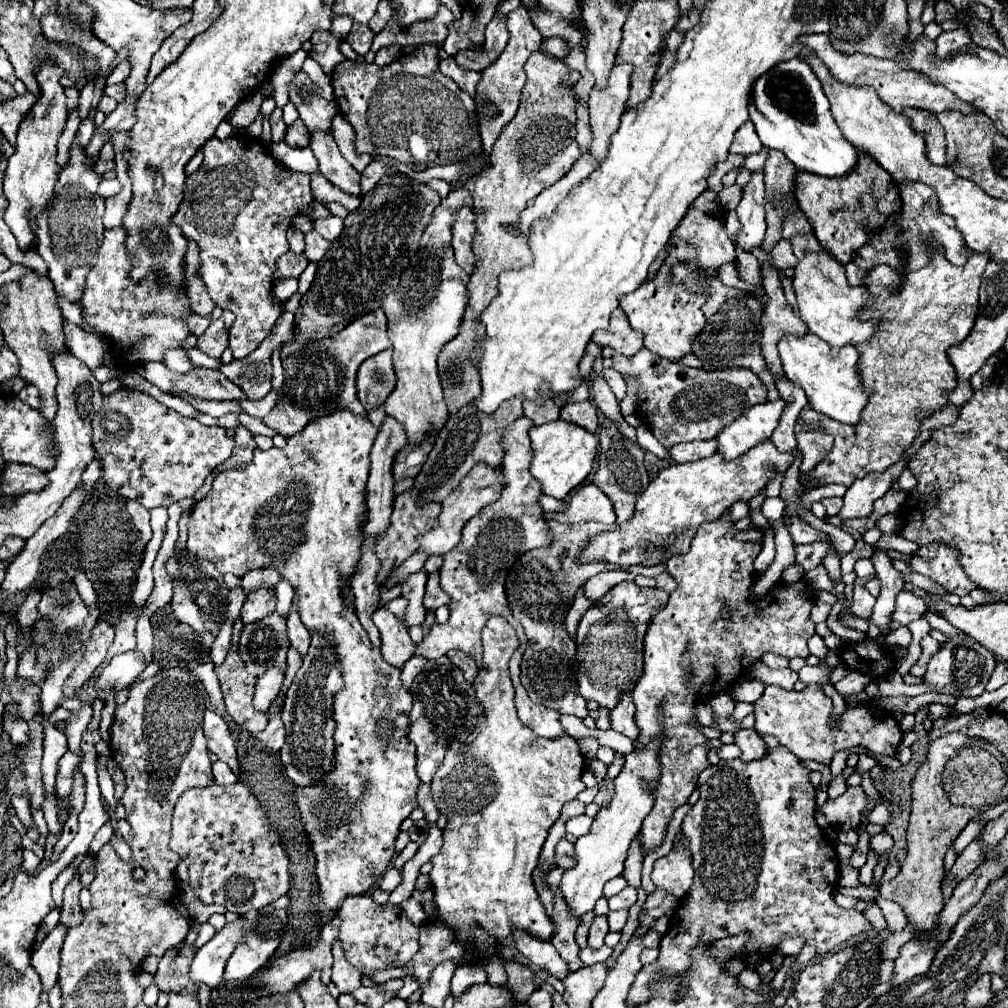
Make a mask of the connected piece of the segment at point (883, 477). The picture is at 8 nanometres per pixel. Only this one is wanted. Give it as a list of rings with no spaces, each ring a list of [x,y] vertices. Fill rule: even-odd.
[[[898,461],[890,469],[886,469],[884,473],[870,473],[868,477],[854,481],[846,491],[844,505],[838,513],[840,521],[866,519],[872,513],[874,501],[890,489],[894,479],[900,477],[900,471],[904,465],[906,465],[904,461]]]

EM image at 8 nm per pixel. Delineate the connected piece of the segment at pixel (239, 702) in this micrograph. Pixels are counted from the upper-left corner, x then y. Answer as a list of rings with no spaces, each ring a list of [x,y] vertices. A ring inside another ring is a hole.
[[[230,645],[224,663],[216,665],[214,671],[220,681],[226,711],[232,715],[232,719],[250,733],[264,731],[268,719],[264,713],[258,713],[252,705],[256,677],[246,673],[244,661],[238,653],[238,645]]]

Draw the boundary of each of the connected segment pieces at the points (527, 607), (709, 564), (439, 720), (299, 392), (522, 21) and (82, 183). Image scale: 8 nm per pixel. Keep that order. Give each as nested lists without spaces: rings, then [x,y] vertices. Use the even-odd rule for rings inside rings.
[[[546,521],[550,529],[552,543],[548,549],[530,549],[514,565],[506,577],[506,597],[512,615],[522,623],[528,637],[528,651],[522,657],[522,685],[528,691],[528,697],[534,703],[556,709],[558,713],[576,715],[584,719],[588,715],[586,701],[578,693],[578,669],[576,669],[576,643],[564,629],[564,617],[568,607],[574,601],[580,585],[594,577],[594,573],[606,569],[618,569],[608,563],[590,563],[578,565],[574,557],[582,551],[586,541],[602,531],[608,531],[602,523],[582,523],[582,525],[564,525],[558,521]]]
[[[724,513],[722,517],[718,517],[716,521],[710,521],[706,525],[698,527],[698,533],[694,537],[694,541],[690,543],[690,551],[684,555],[674,555],[670,557],[670,561],[666,561],[666,571],[676,579],[678,587],[674,589],[674,593],[670,593],[668,603],[652,617],[646,637],[644,637],[644,673],[638,679],[634,691],[632,691],[632,699],[636,705],[636,725],[640,727],[640,737],[636,741],[636,745],[646,745],[650,741],[650,737],[658,737],[664,735],[664,743],[660,749],[660,765],[662,765],[662,777],[658,781],[658,785],[654,787],[654,807],[652,813],[644,819],[642,823],[642,841],[644,847],[650,851],[658,845],[662,845],[664,839],[664,831],[666,825],[672,819],[672,813],[676,811],[676,807],[684,805],[686,799],[690,797],[690,793],[696,789],[696,779],[698,775],[710,765],[708,763],[708,749],[706,749],[706,737],[698,731],[688,727],[690,717],[696,715],[694,711],[694,703],[700,695],[696,693],[720,693],[724,691],[730,683],[734,683],[752,663],[756,663],[762,653],[766,651],[778,651],[778,655],[784,657],[808,657],[810,651],[806,647],[806,641],[816,633],[814,631],[814,621],[810,621],[810,599],[806,595],[800,593],[802,583],[780,583],[776,585],[766,597],[762,597],[760,601],[752,601],[748,603],[748,595],[750,595],[750,587],[754,583],[754,569],[752,563],[756,559],[756,555],[760,553],[760,545],[752,543],[752,541],[738,541],[736,535],[736,527],[730,521],[728,513]],[[726,599],[726,605],[730,605],[736,615],[730,617],[722,617],[720,615],[720,607],[722,601]],[[688,671],[694,671],[692,681],[688,679]]]
[[[438,657],[426,663],[426,669],[414,679],[410,687],[414,707],[410,713],[408,739],[416,745],[416,773],[422,783],[430,783],[436,769],[444,761],[444,753],[452,741],[466,741],[482,715],[482,705],[474,697],[472,685],[466,683],[464,673],[452,665],[448,657]]]
[[[382,307],[348,323],[332,337],[306,343],[300,351],[282,361],[286,381],[278,391],[276,407],[264,417],[264,423],[288,439],[314,417],[326,415],[340,407],[366,415],[366,409],[356,397],[356,371],[362,361],[388,347],[390,339],[386,335],[386,315]]]
[[[520,5],[516,11],[512,11],[508,15],[508,31],[510,31],[510,39],[508,39],[508,45],[506,49],[502,51],[502,55],[482,71],[482,79],[478,83],[478,93],[476,97],[480,101],[488,101],[492,105],[498,107],[498,113],[494,117],[488,117],[488,119],[482,119],[480,121],[480,137],[482,137],[482,147],[486,153],[490,153],[492,149],[492,143],[498,139],[502,127],[512,121],[512,117],[516,115],[516,109],[518,109],[518,101],[520,101],[520,91],[526,83],[526,73],[524,73],[524,63],[526,59],[530,57],[532,51],[540,49],[540,43],[542,43],[542,35],[538,33],[538,29],[532,25],[530,21],[530,15],[528,15],[528,9],[524,5]]]
[[[76,141],[70,147],[70,159],[60,171],[54,197],[48,201],[46,209],[38,215],[38,255],[48,265],[48,277],[52,279],[58,297],[78,303],[84,293],[86,273],[90,265],[98,261],[98,247],[102,245],[102,215],[104,197],[98,195],[98,185],[102,175],[96,173],[96,159],[92,159],[84,147]]]

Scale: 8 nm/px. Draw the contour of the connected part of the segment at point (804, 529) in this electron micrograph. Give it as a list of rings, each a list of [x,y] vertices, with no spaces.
[[[794,515],[786,517],[786,529],[788,529],[794,543],[812,543],[812,541],[820,541],[824,537],[812,525],[800,521],[800,517],[794,517]]]

